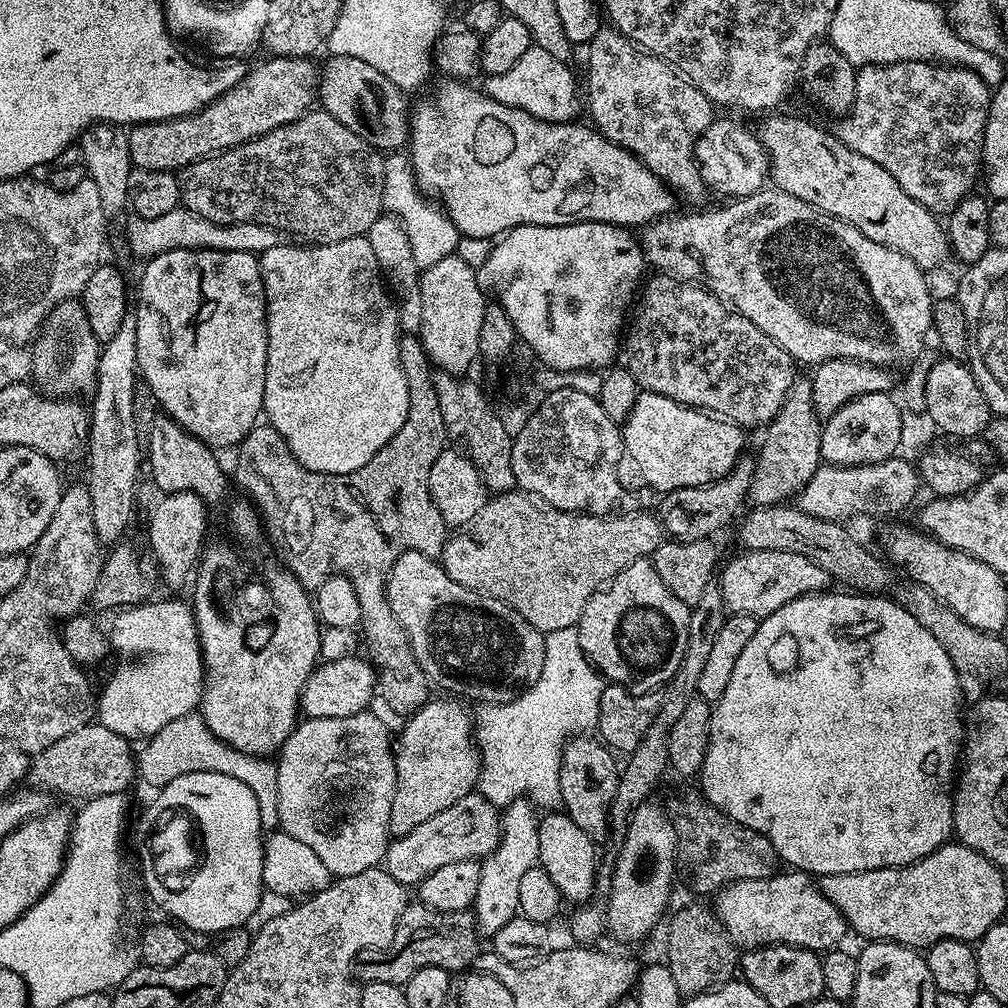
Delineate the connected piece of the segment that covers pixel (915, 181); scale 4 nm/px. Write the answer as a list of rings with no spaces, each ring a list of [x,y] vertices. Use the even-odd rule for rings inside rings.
[[[927,60],[866,64],[857,71],[852,111],[839,121],[838,135],[850,150],[878,162],[914,202],[922,202],[937,214],[947,214],[973,191],[972,183],[981,175],[989,99],[990,85],[969,68]]]

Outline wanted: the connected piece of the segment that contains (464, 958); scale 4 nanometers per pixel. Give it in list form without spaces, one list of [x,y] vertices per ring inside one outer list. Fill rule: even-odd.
[[[416,902],[402,914],[389,944],[381,948],[363,948],[357,954],[352,964],[352,974],[361,985],[390,982],[401,986],[426,966],[438,966],[450,974],[460,974],[475,965],[482,951],[480,943],[482,937],[471,911],[439,912]]]

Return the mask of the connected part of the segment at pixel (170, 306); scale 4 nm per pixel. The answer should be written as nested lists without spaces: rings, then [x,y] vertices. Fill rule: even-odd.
[[[176,249],[166,253],[158,253],[145,263],[144,269],[140,272],[140,289],[134,292],[134,315],[136,317],[136,367],[139,375],[148,385],[147,391],[150,393],[153,401],[157,400],[161,404],[163,415],[169,416],[174,422],[178,422],[187,432],[194,434],[194,438],[198,438],[203,444],[208,445],[213,450],[221,450],[220,448],[235,449],[246,438],[246,434],[250,434],[250,430],[255,428],[261,419],[264,410],[264,387],[266,386],[266,362],[268,361],[268,307],[266,306],[266,298],[264,297],[264,283],[262,282],[262,274],[260,273],[260,262],[255,253],[242,253],[238,250],[214,250],[214,249]]]

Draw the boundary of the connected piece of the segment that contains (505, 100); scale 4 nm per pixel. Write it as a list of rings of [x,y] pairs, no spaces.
[[[530,46],[510,70],[504,74],[487,77],[482,84],[483,91],[506,106],[526,110],[534,118],[551,124],[567,124],[577,119],[576,111],[581,111],[582,100],[576,97],[576,80],[569,65],[554,58],[546,50]]]

